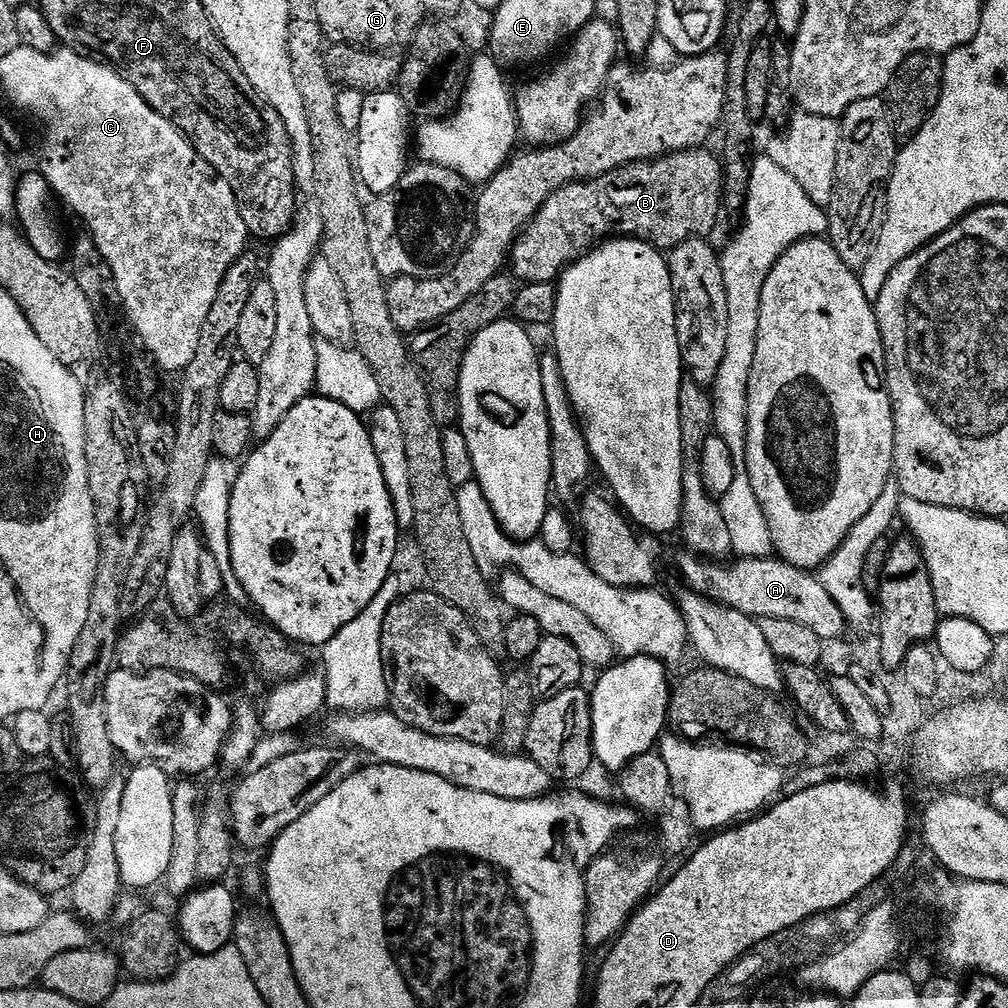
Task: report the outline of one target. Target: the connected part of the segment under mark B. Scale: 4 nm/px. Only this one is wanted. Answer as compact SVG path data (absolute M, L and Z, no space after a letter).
M703 147L692 148L688 152L675 152L669 156L660 156L657 160L645 160L643 164L627 164L624 168L614 170L610 174L602 174L593 180L577 180L573 183L559 188L550 194L550 198L546 198L546 202L542 202L542 206L538 210L538 214L534 214L534 218L528 223L527 228L521 232L516 240L516 244L512 247L510 257L510 272L515 276L517 281L533 284L534 282L550 282L556 284L560 277L564 275L564 269L570 264L578 263L583 256L588 255L593 248L597 247L598 242L607 241L609 238L631 238L641 240L647 244L651 244L654 248L661 250L671 250L676 248L682 242L693 238L704 238L716 228L716 223L722 217L722 205L724 203L724 166L719 155L716 156L712 152L704 152Z

